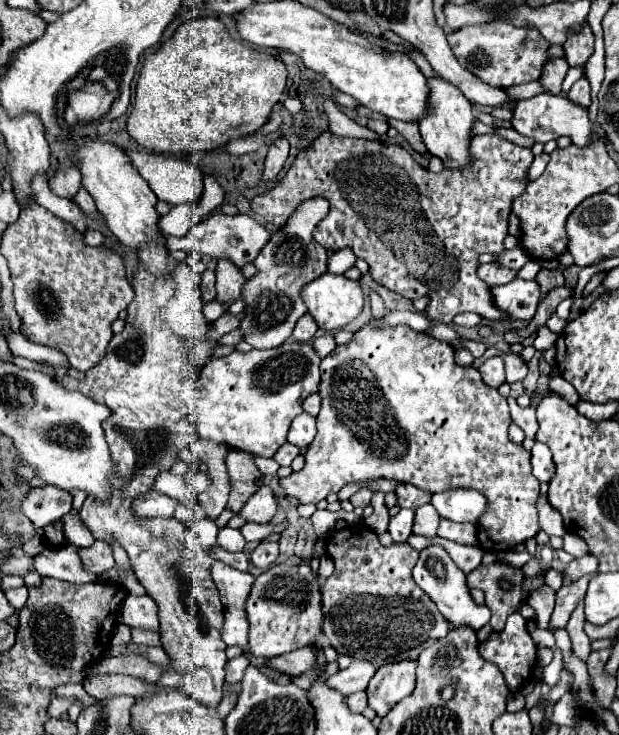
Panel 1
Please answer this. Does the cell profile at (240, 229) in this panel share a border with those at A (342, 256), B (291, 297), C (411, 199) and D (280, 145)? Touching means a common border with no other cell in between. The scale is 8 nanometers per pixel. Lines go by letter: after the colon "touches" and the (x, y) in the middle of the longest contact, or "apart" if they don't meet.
A: apart
B: touches (262, 246)
C: touches (261, 221)
D: apart

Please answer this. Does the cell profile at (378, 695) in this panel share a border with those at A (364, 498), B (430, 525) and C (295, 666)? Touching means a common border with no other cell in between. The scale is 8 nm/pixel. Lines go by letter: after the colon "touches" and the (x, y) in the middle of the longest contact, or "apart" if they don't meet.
A: apart
B: apart
C: apart

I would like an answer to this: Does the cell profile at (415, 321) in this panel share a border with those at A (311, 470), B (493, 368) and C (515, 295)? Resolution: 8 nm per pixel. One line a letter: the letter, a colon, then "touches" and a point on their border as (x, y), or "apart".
A: touches (403, 324)
B: apart
C: apart

